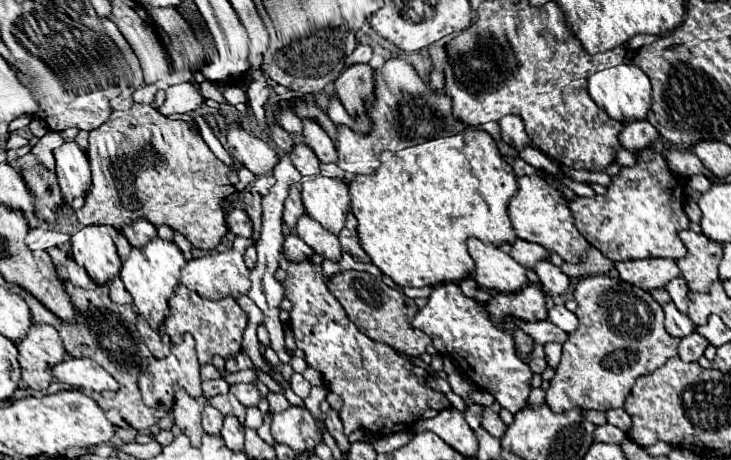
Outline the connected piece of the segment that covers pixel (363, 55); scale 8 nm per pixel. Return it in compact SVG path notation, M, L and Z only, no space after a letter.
M358 44L358 48L346 58L346 66L360 64L360 62L368 62L370 58L372 58L372 48L368 44Z

